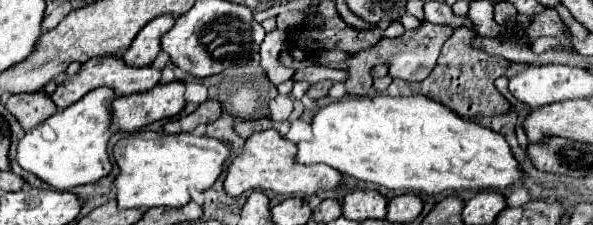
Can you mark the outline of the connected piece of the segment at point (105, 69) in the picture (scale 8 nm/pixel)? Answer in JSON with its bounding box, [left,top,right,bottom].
[51,56,161,108]

